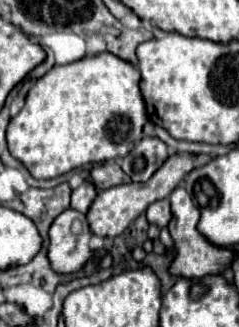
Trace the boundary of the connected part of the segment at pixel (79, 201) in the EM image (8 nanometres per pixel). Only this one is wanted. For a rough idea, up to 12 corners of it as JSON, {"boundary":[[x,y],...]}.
{"boundary":[[83,183],[71,195],[71,207],[87,213],[97,197],[93,183]]}

